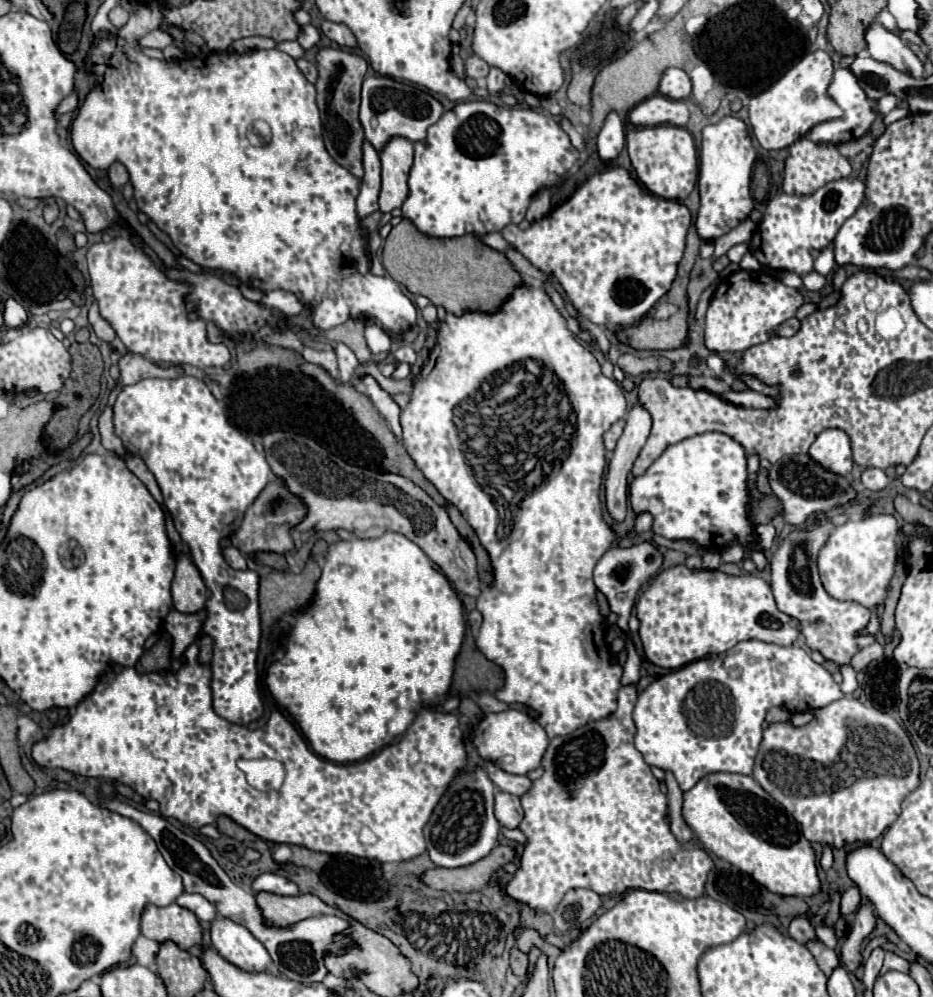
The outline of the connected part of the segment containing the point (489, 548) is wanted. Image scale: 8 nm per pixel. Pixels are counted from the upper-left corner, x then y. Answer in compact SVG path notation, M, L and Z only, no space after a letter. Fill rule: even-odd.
M531 285L517 287L513 291L513 295L503 303L501 311L495 313L495 315L483 315L483 313L467 313L463 317L449 315L443 323L439 323L437 343L435 343L435 347L431 351L431 363L433 365L425 365L423 371L419 373L419 377L415 379L409 403L407 403L407 407L401 409L403 445L405 445L407 453L411 455L411 459L415 461L417 469L469 521L469 525L475 529L481 545L485 547L485 551L491 557L493 583L491 583L491 587L481 591L481 595L477 597L477 611L481 611L481 615L483 615L483 623L481 623L481 629L479 629L479 635L477 635L477 647L489 661L501 665L503 671L505 671L505 687L501 691L497 691L495 697L499 701L505 701L505 703L523 703L527 707L535 709L539 713L539 725L547 731L549 737L569 735L575 729L587 725L589 721L599 721L599 719L609 717L617 709L617 691L621 687L621 665L612 659L610 647L605 640L605 636L603 636L605 617L599 613L597 587L593 583L593 567L597 565L601 555L617 541L617 535L615 535L613 527L607 525L605 519L603 519L601 501L599 501L599 489L601 489L603 471L605 471L605 463L607 463L605 461L605 447L603 447L603 433L619 417L625 417L625 413L627 413L627 403L625 403L625 397L623 397L623 389L617 385L615 379L607 379L601 373L601 367L599 367L597 359L591 355L591 351L587 347L583 347L569 333L569 329L565 325L565 319L555 309L555 305L551 303L549 295L541 287L531 287ZM519 509L521 509L521 517L519 517L519 521L515 521L515 527L511 529L509 537L499 537L497 535L499 523L503 523L507 527L507 523L511 523L511 519L515 519L515 511L519 511Z

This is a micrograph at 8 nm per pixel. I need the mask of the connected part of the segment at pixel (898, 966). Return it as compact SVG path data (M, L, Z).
M887 951L885 954L883 966L879 975L887 973L889 970L896 970L903 973L909 973L909 962L893 952Z

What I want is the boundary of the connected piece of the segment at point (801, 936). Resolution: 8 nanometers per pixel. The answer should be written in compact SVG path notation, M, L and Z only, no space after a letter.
M795 917L791 923L789 923L789 935L799 941L799 943L805 943L809 939L815 937L815 929L811 927L811 923L805 919L805 917Z

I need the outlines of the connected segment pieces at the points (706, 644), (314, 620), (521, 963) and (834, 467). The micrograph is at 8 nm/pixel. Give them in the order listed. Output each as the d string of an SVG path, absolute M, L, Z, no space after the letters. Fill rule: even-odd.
M675 565L671 569L661 571L647 591L643 591L637 599L637 617L641 621L639 637L643 643L645 657L663 669L679 669L691 661L697 661L707 655L725 653L739 641L747 639L759 639L765 643L777 643L777 645L793 645L799 637L799 623L791 619L789 615L783 615L783 611L777 609L777 603L773 599L771 587L765 579L757 575L727 575L719 569L713 571L693 571L685 565Z
M387 531L383 537L377 539L351 539L351 541L339 541L329 545L325 553L325 563L321 569L321 577L315 587L315 603L307 607L307 611L297 611L295 613L295 623L289 629L287 637L287 651L283 659L273 661L267 669L267 689L273 695L273 699L279 708L287 712L292 720L299 725L303 736L307 737L309 745L313 751L333 763L355 763L363 761L369 755L373 755L377 749L383 749L389 745L397 735L403 735L407 727L413 723L417 711L421 707L431 707L439 705L447 699L447 693L451 689L451 679L453 679L453 669L455 669L455 657L461 649L465 637L465 619L463 619L463 605L453 591L451 583L447 577L433 565L433 561L417 547L413 541L409 541L401 533Z
M513 949L511 951L511 969L513 969L515 977L519 977L523 981L525 975L527 975L527 955L517 951L517 949Z
M825 429L809 447L811 459L835 475L849 475L853 467L851 443L841 429Z

